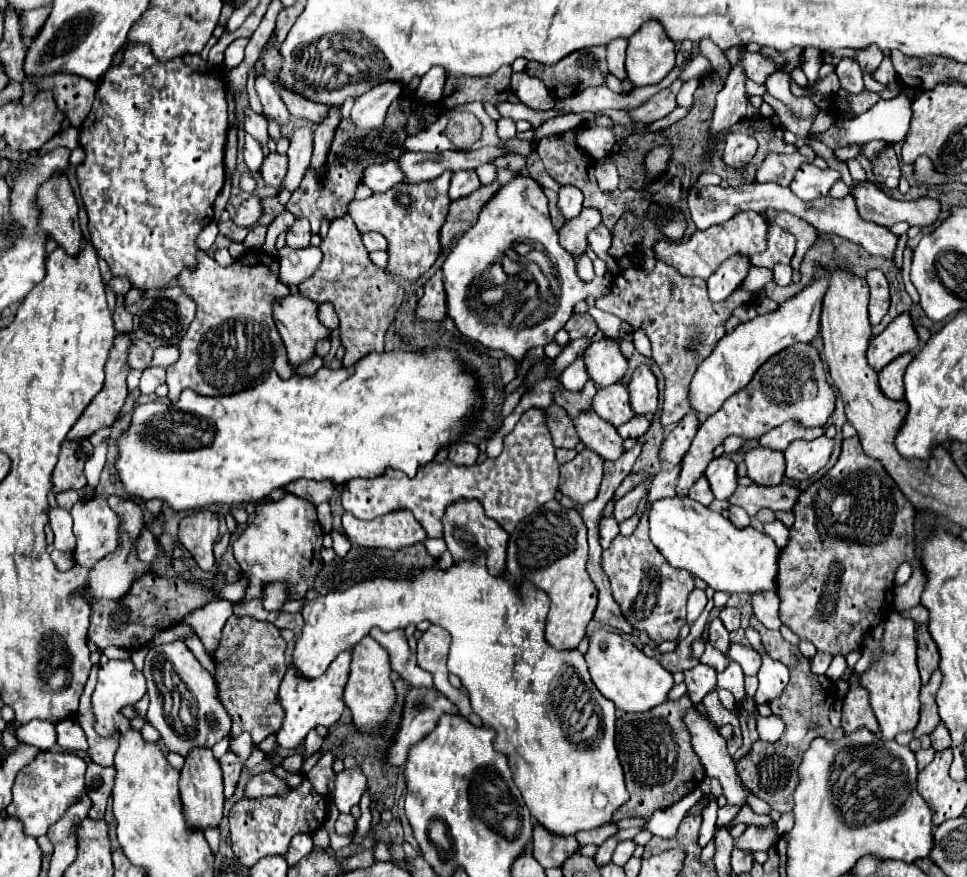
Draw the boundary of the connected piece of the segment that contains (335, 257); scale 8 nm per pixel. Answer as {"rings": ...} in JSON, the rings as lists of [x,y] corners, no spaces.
{"rings":[[[349,214],[335,218],[327,236],[319,244],[323,262],[313,278],[299,284],[299,292],[315,302],[329,302],[339,316],[339,338],[345,348],[343,366],[353,366],[369,352],[383,352],[383,336],[395,318],[397,306],[405,298],[405,290],[385,270],[377,268],[361,242],[361,234]]]}

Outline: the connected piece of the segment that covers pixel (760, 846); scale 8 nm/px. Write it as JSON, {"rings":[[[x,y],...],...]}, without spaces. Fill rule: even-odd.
{"rings":[[[747,826],[747,830],[735,840],[735,846],[749,852],[767,852],[777,840],[773,826]]]}

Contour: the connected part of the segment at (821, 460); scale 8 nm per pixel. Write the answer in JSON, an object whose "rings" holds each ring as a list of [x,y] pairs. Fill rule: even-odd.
{"rings":[[[819,436],[817,440],[805,442],[795,440],[785,450],[785,476],[791,480],[807,480],[819,470],[825,468],[833,450],[833,440],[827,436]]]}

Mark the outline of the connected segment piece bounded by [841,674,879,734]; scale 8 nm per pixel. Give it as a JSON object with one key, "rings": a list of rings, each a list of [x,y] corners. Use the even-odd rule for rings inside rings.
{"rings":[[[853,674],[851,676],[851,690],[845,696],[845,704],[843,704],[843,714],[841,714],[841,728],[845,730],[845,734],[851,734],[859,728],[867,728],[873,734],[879,732],[877,728],[877,718],[869,706],[869,696],[867,690],[863,690],[859,686],[859,676]]]}

